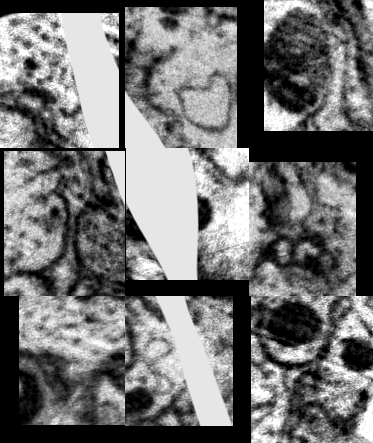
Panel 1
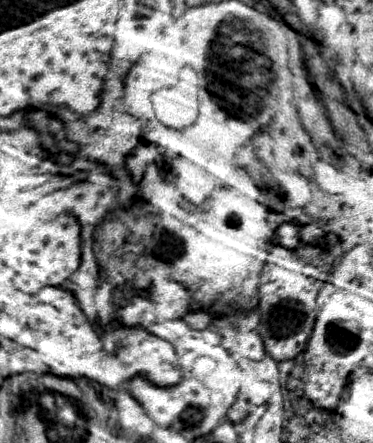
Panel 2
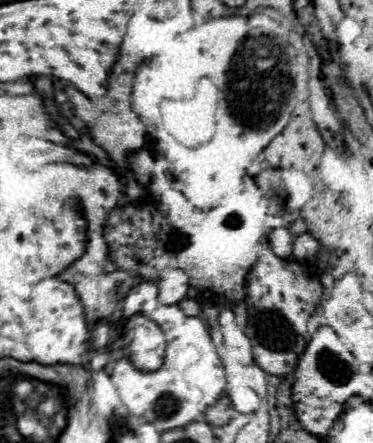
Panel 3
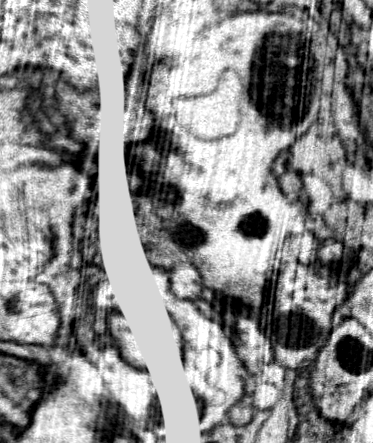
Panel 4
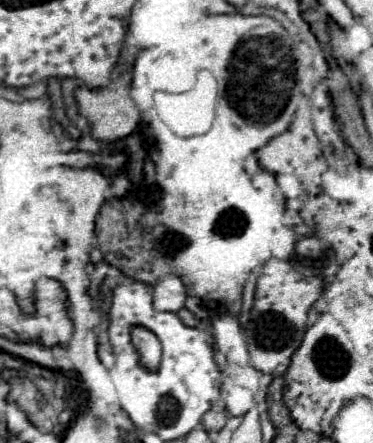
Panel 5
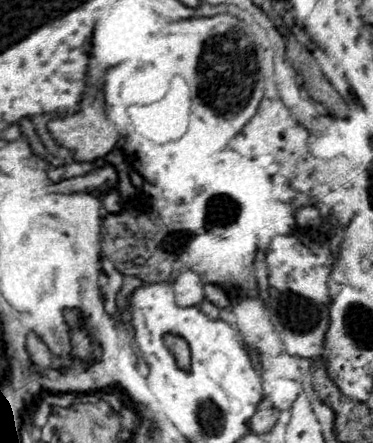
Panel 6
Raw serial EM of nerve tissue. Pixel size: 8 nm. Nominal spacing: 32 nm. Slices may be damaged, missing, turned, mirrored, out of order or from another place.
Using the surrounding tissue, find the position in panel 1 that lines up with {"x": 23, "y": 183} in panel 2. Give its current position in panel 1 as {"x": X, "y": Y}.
{"x": 25, "y": 156}

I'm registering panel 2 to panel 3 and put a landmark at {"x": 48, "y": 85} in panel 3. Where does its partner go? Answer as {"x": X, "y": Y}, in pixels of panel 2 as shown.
{"x": 45, "y": 115}

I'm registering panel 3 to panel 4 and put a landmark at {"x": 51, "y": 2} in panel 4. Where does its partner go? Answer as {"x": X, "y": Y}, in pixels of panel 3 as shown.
{"x": 51, "y": 14}

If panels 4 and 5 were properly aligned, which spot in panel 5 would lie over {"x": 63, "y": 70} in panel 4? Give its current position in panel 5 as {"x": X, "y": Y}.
{"x": 78, "y": 76}

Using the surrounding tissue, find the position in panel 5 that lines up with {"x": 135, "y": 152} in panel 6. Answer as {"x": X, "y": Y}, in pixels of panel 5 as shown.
{"x": 155, "y": 140}

